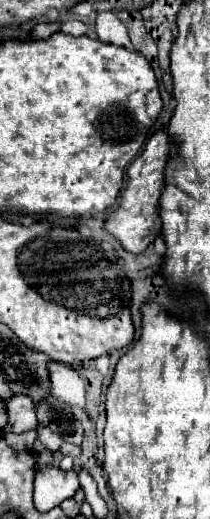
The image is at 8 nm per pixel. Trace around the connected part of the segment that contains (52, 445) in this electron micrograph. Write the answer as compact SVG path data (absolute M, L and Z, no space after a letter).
M39 427L39 429L37 429L37 437L39 437L41 445L43 445L45 449L49 449L51 453L57 451L57 449L63 445L63 439L61 439L59 435L55 435L49 427Z

